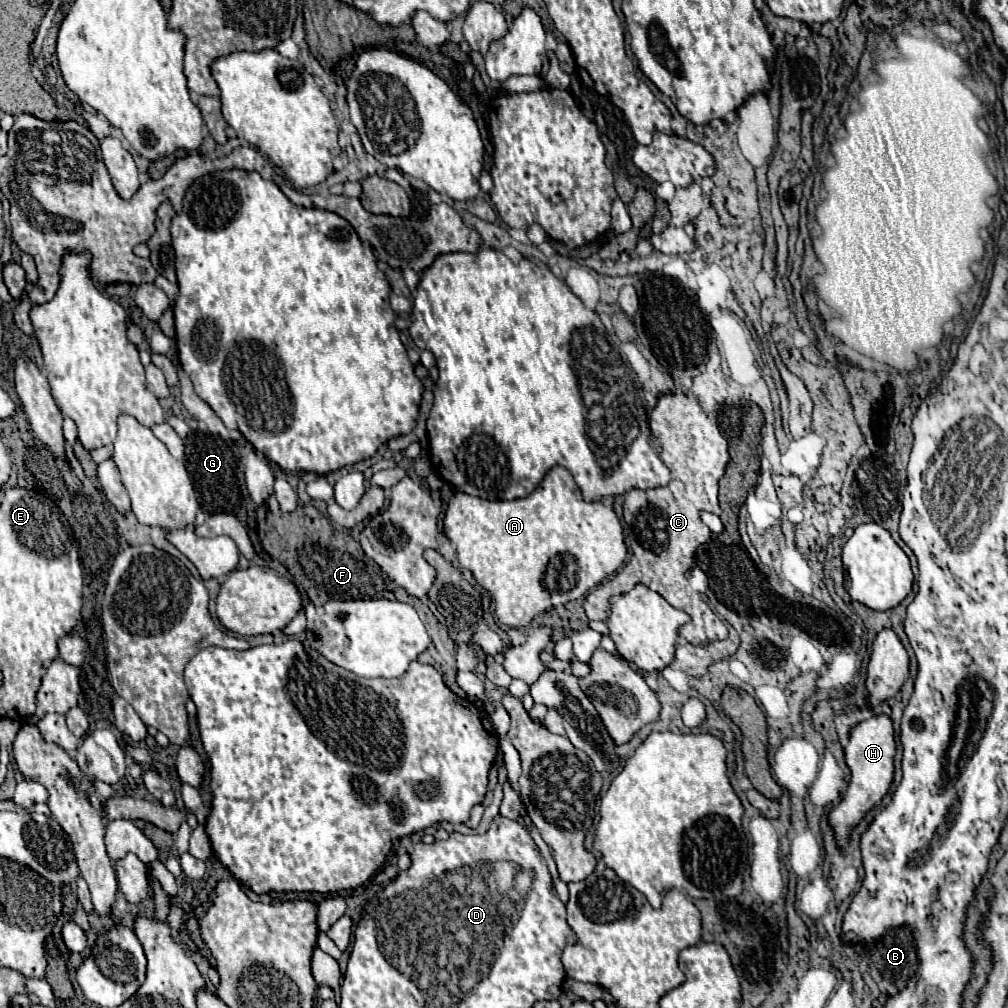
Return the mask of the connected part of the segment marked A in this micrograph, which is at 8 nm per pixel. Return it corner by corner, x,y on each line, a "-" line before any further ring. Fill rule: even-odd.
554,467
546,473
542,483
524,499
514,501
486,501
480,497
470,497
466,493
458,493
450,499
448,511
442,521
442,529
448,539
454,543
458,553
460,569
470,573
478,585
490,593
494,611
500,623
508,627
528,627
532,619
546,609
554,607
552,593
544,585
544,573
548,561
556,555
568,553
578,561
578,573
574,577
574,599
584,595
592,585
598,585
602,579
612,575
626,557
626,545
622,535
622,525
614,513
614,509
606,507
604,503
584,503
578,485
574,483
572,475
562,469

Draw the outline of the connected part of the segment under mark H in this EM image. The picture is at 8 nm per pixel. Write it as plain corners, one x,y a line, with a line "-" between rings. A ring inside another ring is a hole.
882,713
882,715
872,715
870,719
858,723
850,733
850,741
844,747
844,751
846,751
846,763
852,771
852,779
848,783
848,789
846,789
842,801
830,813
830,825
834,827
836,843
840,847
846,845
848,835
854,829
854,825
858,825
862,821
862,817
886,795
886,791
892,783
894,755
896,755
892,719

